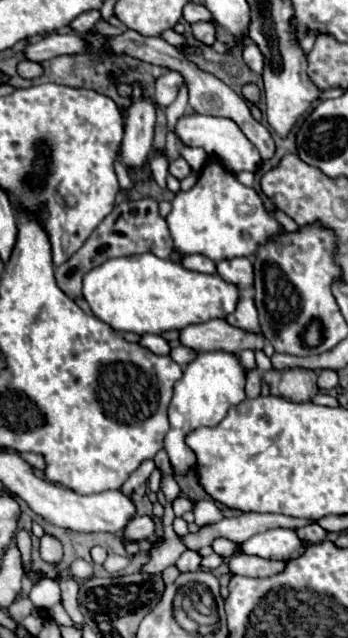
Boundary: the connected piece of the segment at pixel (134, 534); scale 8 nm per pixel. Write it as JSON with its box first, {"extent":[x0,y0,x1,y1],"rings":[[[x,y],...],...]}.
{"extent":[122,517,156,543],"rings":[[[138,517],[138,519],[130,521],[130,525],[124,529],[122,543],[124,543],[124,539],[132,539],[132,541],[144,539],[154,532],[155,527],[156,523],[152,517]]]}

